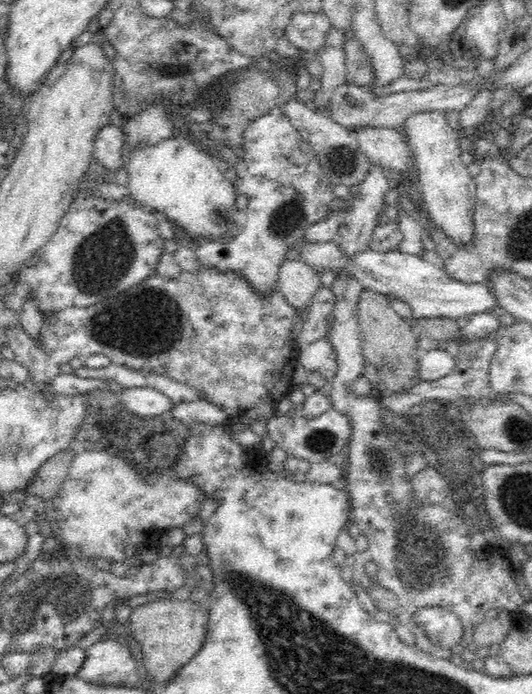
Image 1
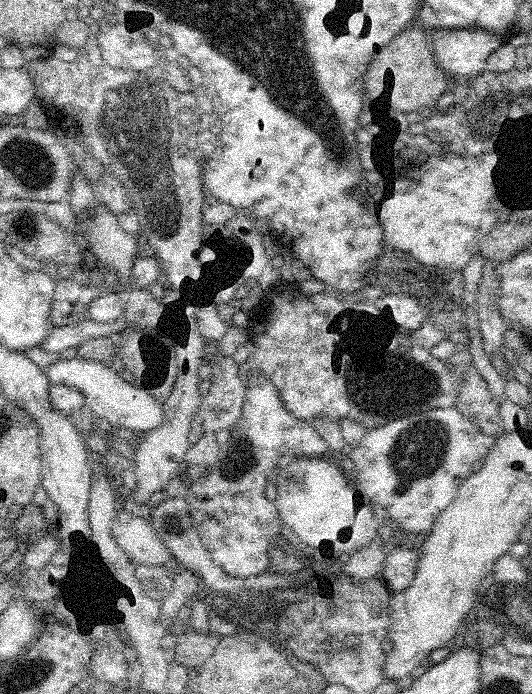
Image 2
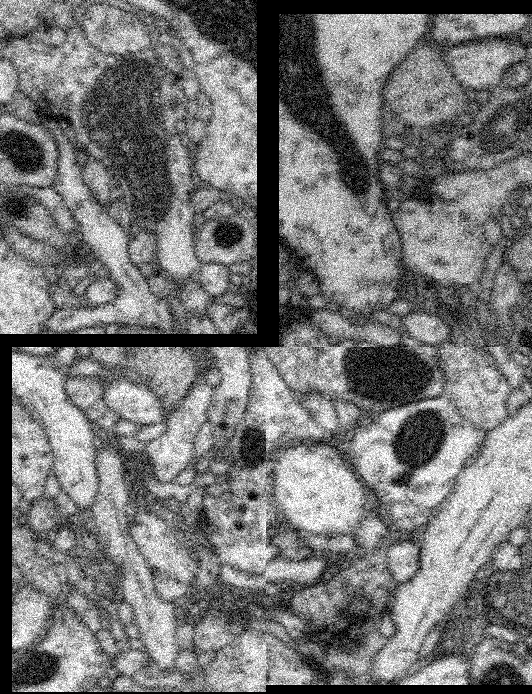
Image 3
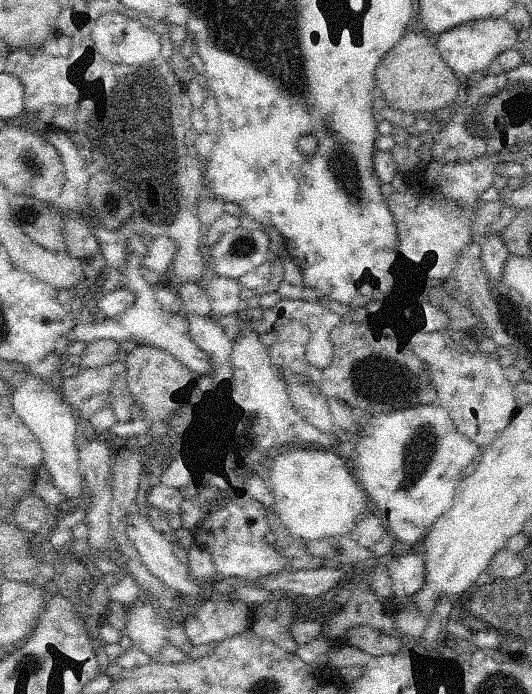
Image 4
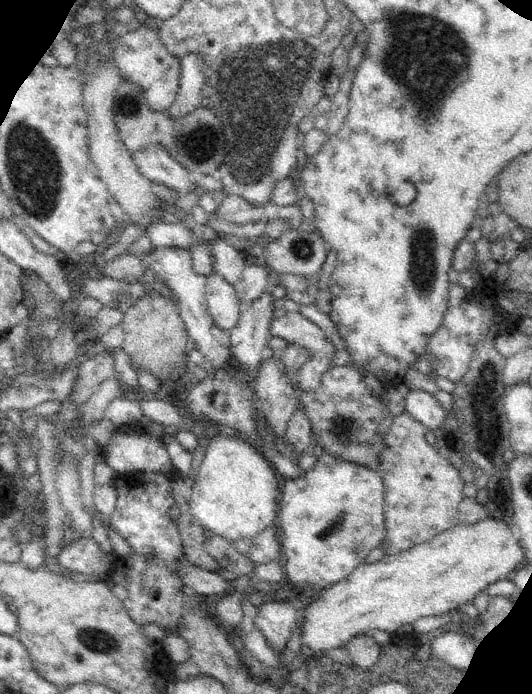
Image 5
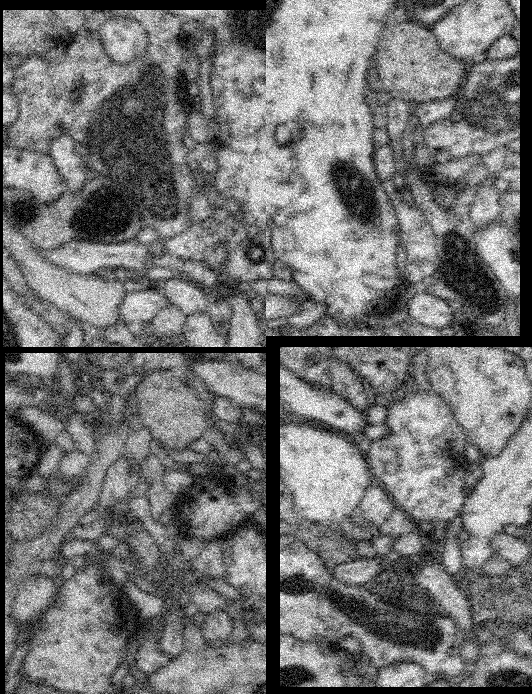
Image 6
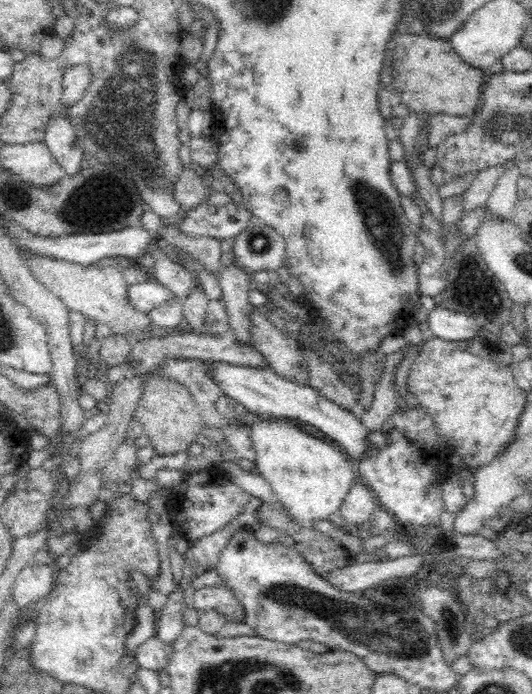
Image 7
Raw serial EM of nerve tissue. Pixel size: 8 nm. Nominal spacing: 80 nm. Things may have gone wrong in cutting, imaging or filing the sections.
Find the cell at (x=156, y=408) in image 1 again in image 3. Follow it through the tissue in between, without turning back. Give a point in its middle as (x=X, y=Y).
(x=429, y=330)

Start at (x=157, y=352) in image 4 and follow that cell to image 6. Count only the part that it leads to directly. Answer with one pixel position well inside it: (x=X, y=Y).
(x=166, y=405)

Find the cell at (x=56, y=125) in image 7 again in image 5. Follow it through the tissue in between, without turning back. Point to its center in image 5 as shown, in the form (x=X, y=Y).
(x=192, y=79)

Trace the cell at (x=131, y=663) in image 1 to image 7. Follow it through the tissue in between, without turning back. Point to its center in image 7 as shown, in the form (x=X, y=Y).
(x=499, y=27)

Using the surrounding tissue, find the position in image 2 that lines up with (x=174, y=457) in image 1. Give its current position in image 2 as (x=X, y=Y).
(x=370, y=248)

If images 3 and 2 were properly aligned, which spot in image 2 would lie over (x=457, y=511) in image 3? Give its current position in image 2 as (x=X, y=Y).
(x=457, y=520)

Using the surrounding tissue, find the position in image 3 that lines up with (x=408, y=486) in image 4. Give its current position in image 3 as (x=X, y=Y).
(x=408, y=477)

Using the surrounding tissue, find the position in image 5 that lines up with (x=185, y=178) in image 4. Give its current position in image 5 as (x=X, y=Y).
(x=281, y=160)

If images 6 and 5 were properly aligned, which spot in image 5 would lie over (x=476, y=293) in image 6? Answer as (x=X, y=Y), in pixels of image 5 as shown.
(x=479, y=423)

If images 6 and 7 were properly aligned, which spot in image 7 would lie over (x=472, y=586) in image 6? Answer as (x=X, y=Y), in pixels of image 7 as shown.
(x=458, y=593)

